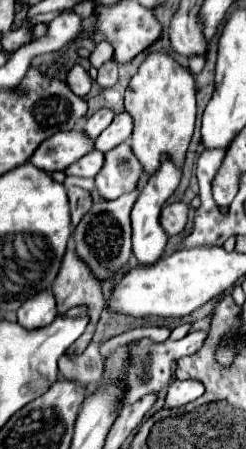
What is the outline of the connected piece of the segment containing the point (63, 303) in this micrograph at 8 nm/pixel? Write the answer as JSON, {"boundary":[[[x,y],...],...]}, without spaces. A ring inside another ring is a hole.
{"boundary":[[[67,248],[63,266],[53,284],[53,296],[57,302],[59,316],[75,306],[85,306],[89,312],[89,326],[87,326],[83,338],[79,338],[67,350],[69,356],[77,356],[89,346],[89,342],[95,334],[95,326],[97,326],[99,314],[103,310],[103,292],[101,292],[101,286],[95,282],[95,278],[91,278],[91,274],[87,274],[87,266],[83,266],[83,262],[79,262],[79,258],[75,258],[75,254],[71,254],[71,248]]]}

